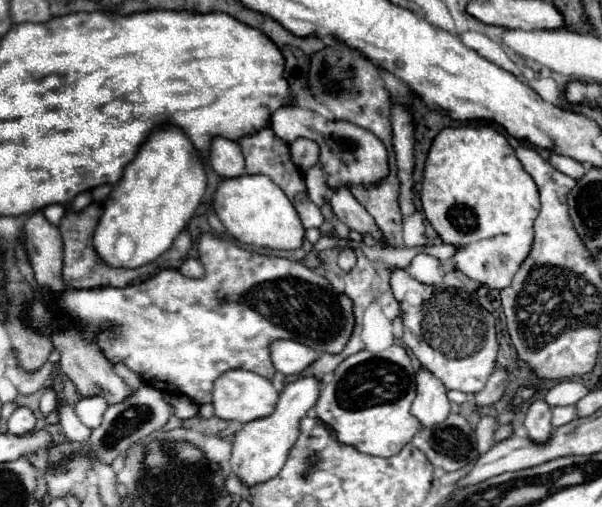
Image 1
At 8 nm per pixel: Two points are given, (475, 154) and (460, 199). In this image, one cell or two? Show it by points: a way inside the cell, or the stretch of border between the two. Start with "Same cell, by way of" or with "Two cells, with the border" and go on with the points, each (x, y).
Same cell, by way of (467, 180)

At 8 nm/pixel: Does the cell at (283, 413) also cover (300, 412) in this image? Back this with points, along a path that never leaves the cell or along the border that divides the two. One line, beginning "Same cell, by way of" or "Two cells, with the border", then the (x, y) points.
Same cell, by way of (292, 412)

